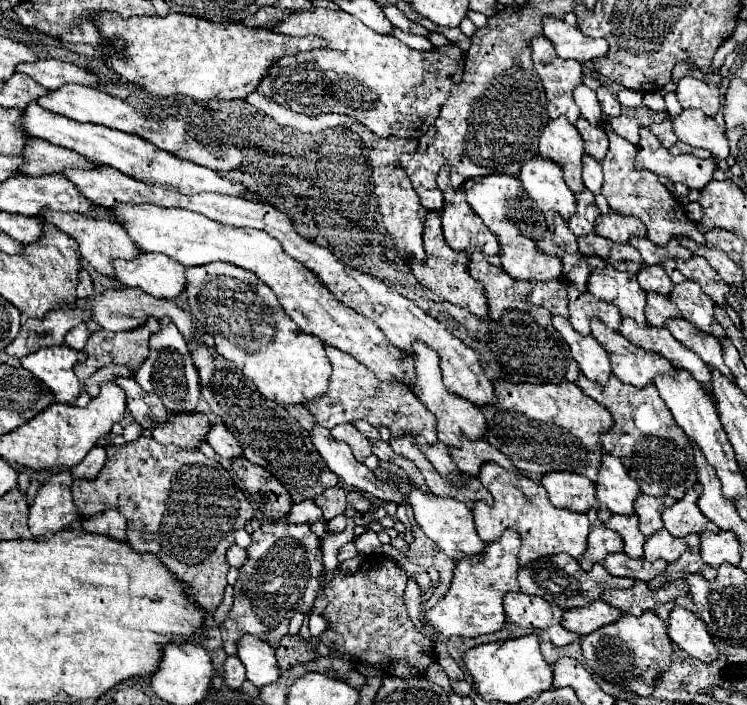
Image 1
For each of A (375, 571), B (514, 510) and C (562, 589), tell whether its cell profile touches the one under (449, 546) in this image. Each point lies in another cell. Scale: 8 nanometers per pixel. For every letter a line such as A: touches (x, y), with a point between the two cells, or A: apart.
A: apart
B: touches (474, 526)
C: apart

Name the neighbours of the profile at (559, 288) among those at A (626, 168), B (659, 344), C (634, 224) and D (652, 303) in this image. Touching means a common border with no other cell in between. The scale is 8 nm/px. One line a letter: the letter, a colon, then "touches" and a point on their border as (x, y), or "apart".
A: apart
B: apart
C: apart
D: apart

